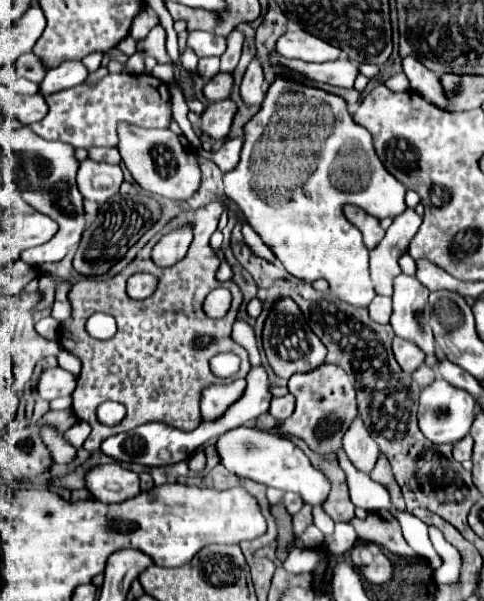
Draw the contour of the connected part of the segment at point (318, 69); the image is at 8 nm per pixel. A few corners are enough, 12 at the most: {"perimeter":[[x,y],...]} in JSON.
{"perimeter":[[280,55],[292,75],[338,87],[354,87],[360,73],[348,57],[330,63],[304,63]]}

